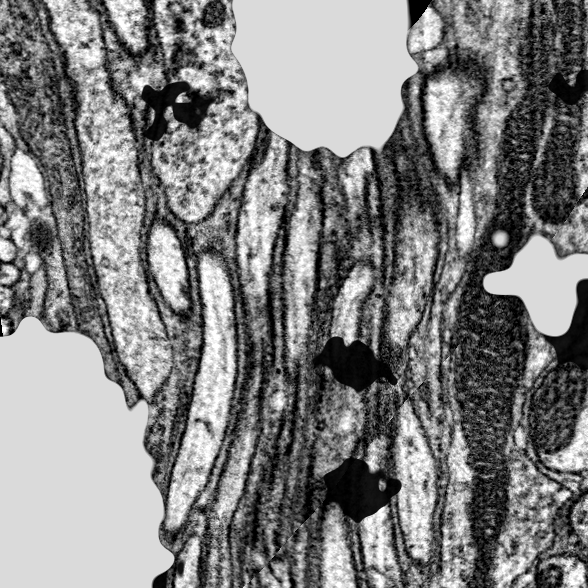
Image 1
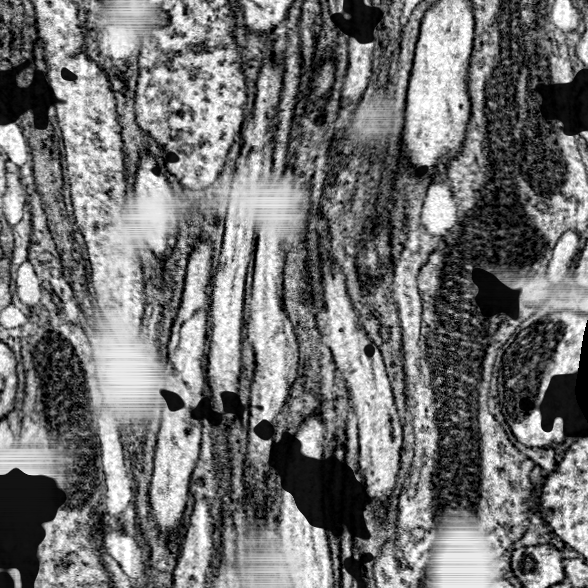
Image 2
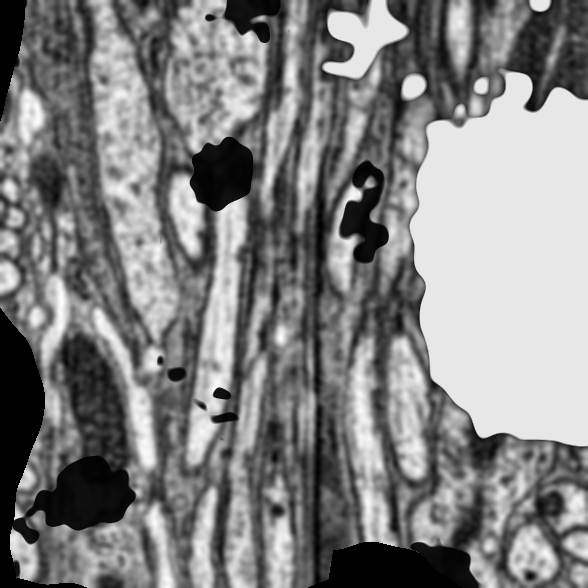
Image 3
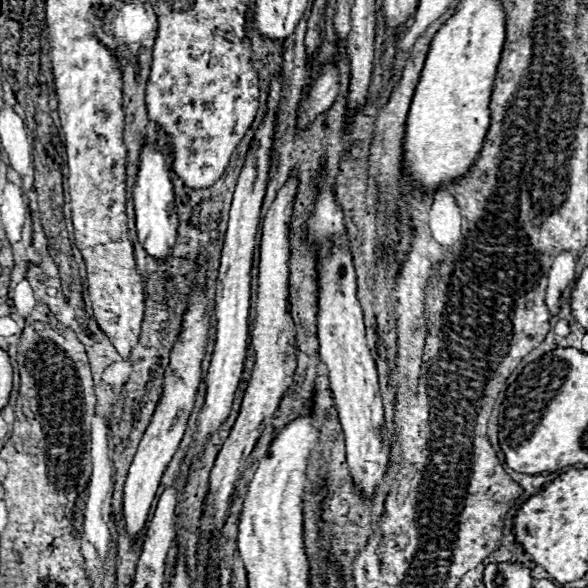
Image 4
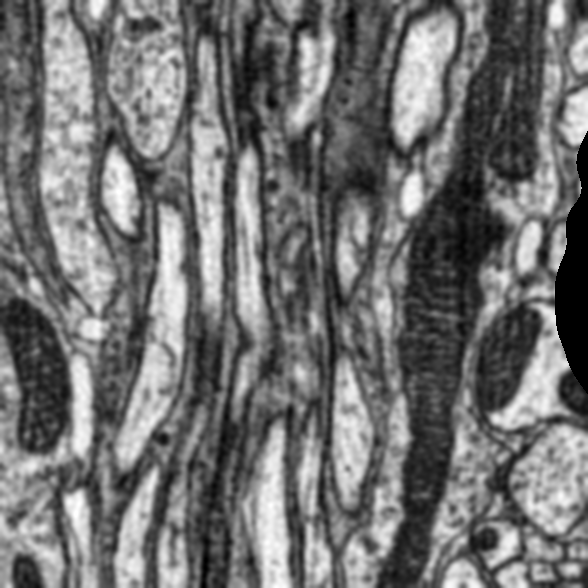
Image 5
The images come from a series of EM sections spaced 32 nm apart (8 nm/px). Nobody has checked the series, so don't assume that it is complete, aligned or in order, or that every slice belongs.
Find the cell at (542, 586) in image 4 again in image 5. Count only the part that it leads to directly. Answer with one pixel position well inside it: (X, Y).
(539, 549)

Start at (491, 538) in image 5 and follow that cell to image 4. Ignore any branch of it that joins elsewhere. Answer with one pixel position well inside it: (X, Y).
(507, 585)

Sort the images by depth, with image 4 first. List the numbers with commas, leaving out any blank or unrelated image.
4, 2, 5, 1, 3

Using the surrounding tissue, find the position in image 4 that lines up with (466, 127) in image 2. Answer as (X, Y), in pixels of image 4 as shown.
(478, 140)

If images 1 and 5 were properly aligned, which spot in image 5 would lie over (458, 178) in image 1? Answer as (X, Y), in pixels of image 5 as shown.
(414, 139)

